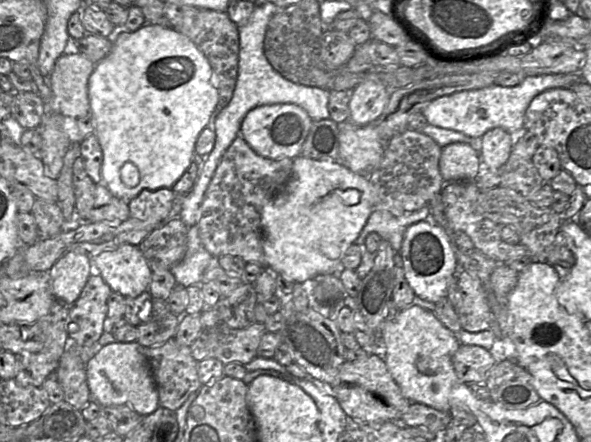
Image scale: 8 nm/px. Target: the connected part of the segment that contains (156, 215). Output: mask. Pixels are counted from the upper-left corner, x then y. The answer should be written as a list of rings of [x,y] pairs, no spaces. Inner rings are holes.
[[[144,189],[128,203],[130,218],[158,224],[169,215],[173,199],[174,192],[171,189]]]

